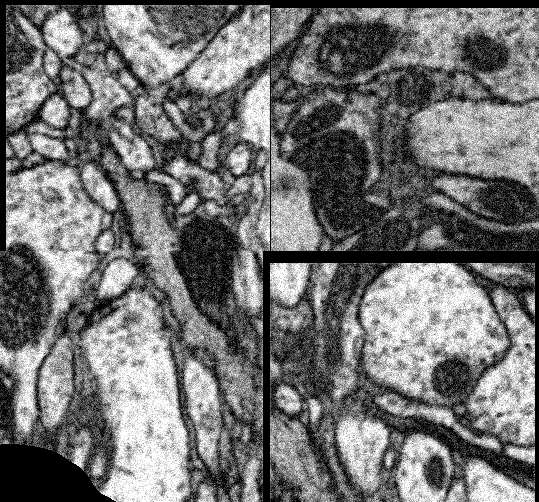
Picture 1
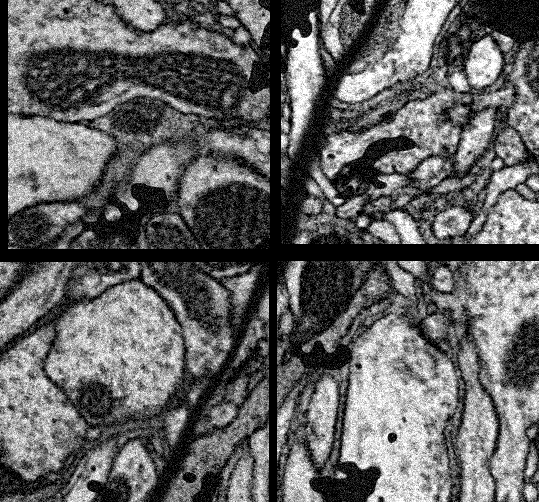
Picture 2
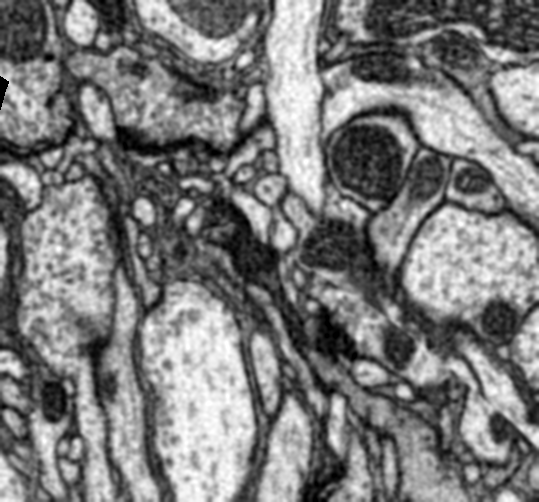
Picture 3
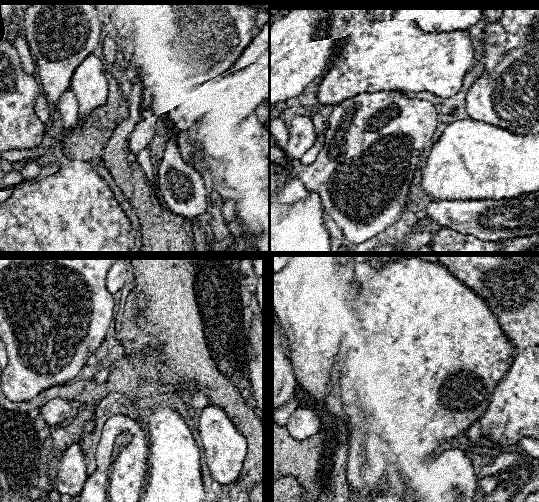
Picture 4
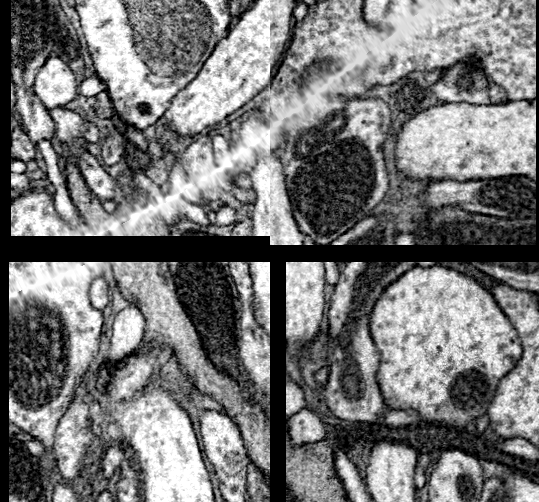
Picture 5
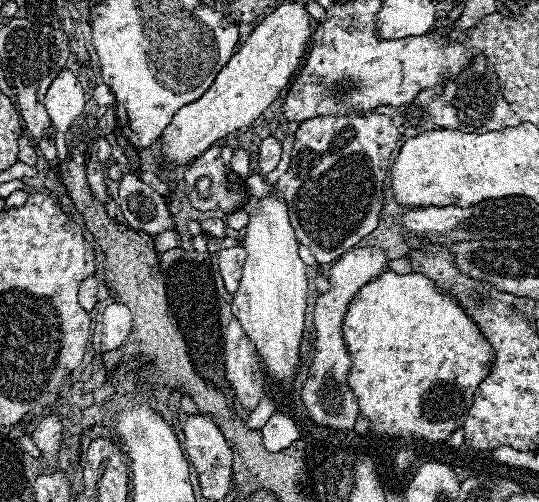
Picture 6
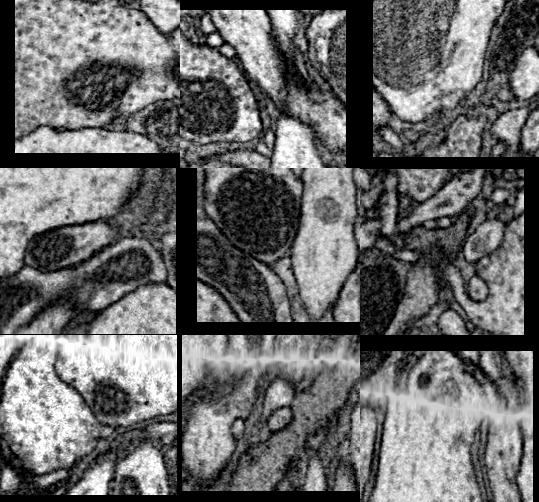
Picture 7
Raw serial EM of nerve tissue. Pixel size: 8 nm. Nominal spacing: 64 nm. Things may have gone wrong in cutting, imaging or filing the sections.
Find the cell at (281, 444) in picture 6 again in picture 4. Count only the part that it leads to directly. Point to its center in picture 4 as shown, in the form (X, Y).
(303, 424)

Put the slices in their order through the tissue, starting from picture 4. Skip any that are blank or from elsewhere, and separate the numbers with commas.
4, 6, 5, 1, 7, 2, 3

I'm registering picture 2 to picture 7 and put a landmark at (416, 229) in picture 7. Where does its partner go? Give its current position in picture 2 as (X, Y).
(381, 201)

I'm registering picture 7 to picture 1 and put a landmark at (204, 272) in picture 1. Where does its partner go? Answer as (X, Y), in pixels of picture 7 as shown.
(365, 324)

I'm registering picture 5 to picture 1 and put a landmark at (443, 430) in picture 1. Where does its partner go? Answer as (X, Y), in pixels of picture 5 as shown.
(469, 437)

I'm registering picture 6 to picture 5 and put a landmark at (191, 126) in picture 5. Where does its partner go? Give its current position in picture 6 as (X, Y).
(198, 139)

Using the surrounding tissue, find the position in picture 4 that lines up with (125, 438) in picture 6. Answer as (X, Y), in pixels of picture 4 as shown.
(141, 417)

